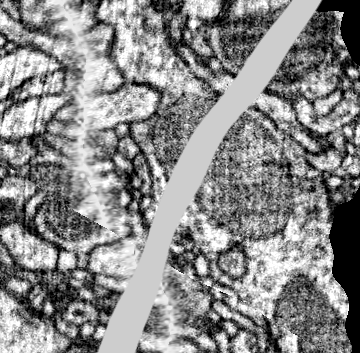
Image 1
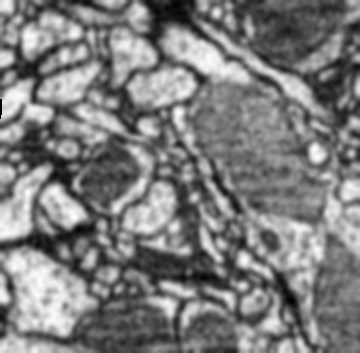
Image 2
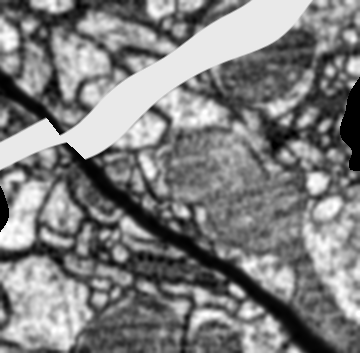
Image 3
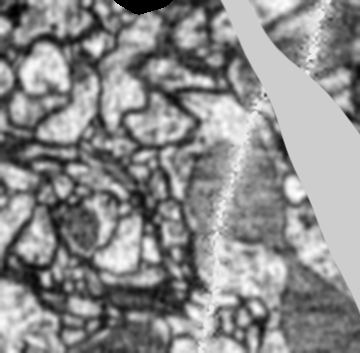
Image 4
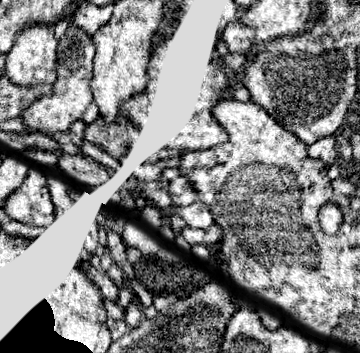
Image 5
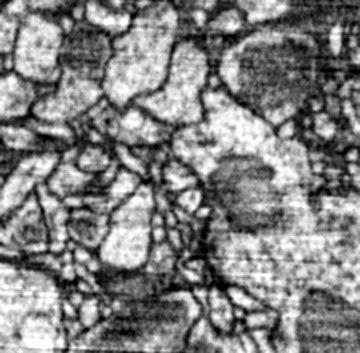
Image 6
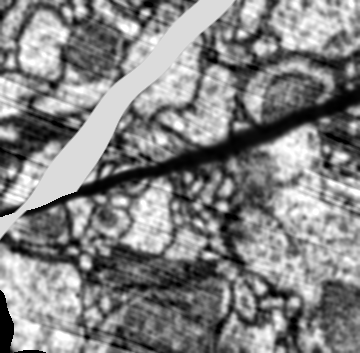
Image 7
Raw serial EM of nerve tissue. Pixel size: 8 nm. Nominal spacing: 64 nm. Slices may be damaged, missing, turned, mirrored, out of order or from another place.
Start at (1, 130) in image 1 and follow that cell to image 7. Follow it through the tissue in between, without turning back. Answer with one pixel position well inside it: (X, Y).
(92, 58)

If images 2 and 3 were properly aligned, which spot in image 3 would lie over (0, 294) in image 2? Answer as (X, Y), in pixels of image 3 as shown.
(3, 313)

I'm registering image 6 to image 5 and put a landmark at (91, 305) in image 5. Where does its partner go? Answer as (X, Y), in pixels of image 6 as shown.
(48, 306)

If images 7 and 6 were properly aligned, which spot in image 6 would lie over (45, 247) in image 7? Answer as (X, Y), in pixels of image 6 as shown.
(24, 252)

